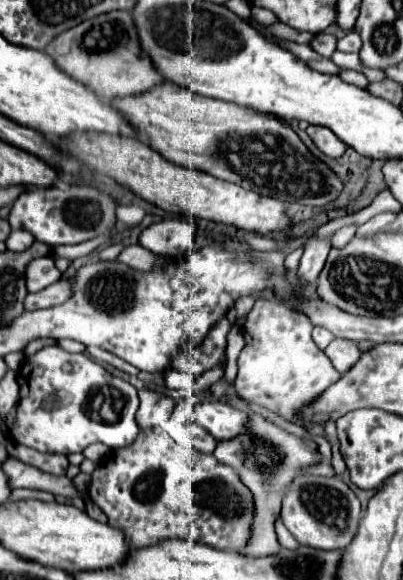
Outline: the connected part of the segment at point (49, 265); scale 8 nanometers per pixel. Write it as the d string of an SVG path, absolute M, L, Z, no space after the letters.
M35 258L31 264L27 264L27 290L39 292L47 288L49 284L57 282L61 278L61 272L55 268L53 258Z

